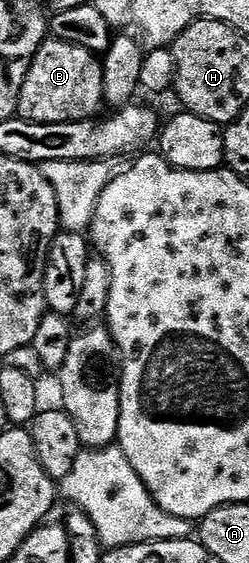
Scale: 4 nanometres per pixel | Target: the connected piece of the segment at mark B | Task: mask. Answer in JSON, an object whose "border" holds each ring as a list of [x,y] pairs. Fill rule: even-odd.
{"border":[[[55,38],[43,42],[28,68],[28,76],[24,76],[24,84],[18,97],[17,117],[36,124],[84,122],[93,119],[99,113],[97,110],[103,109],[103,106],[102,63],[99,55],[88,52],[88,48],[80,48],[76,44],[68,44]]]}

